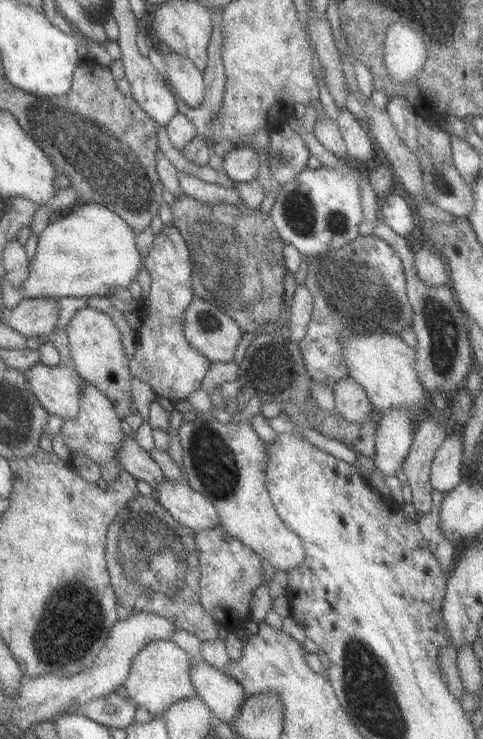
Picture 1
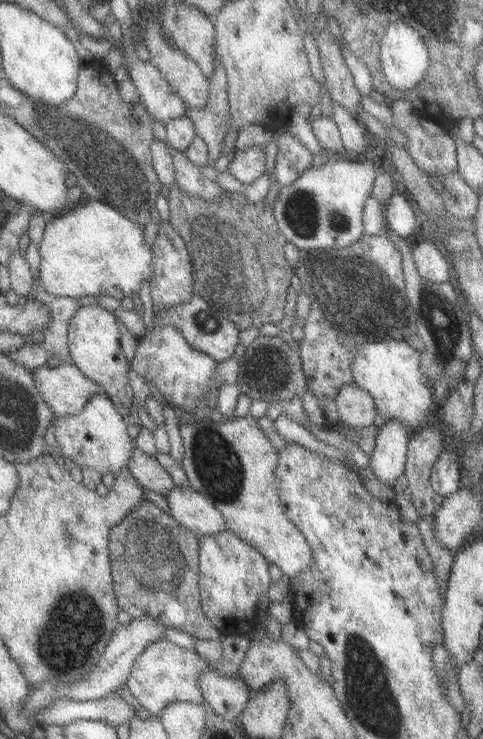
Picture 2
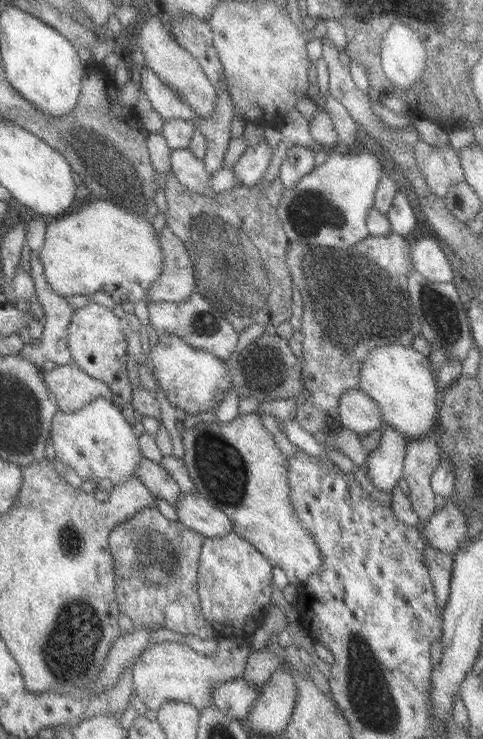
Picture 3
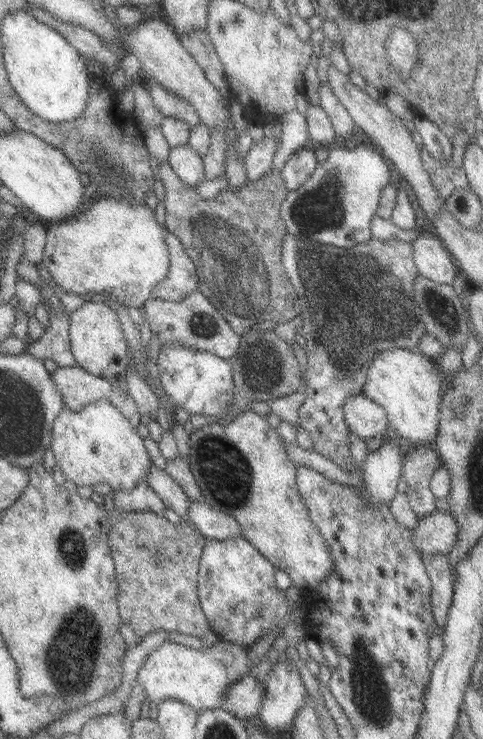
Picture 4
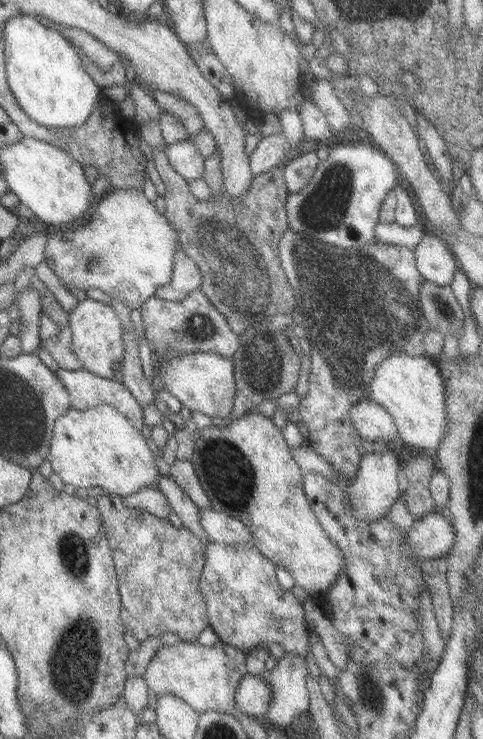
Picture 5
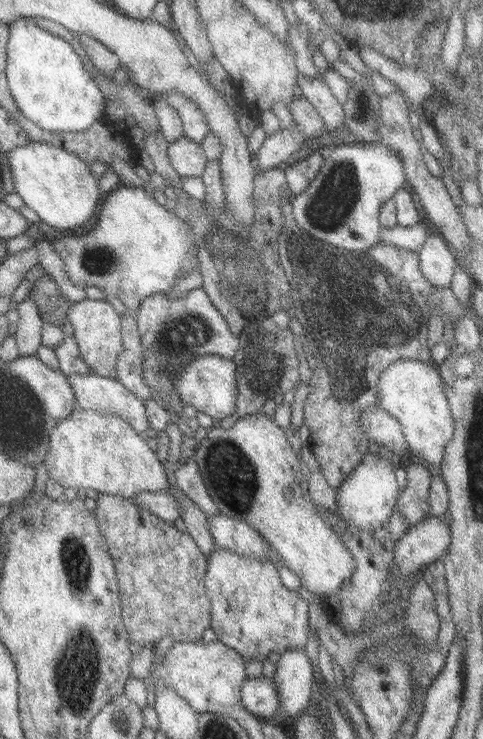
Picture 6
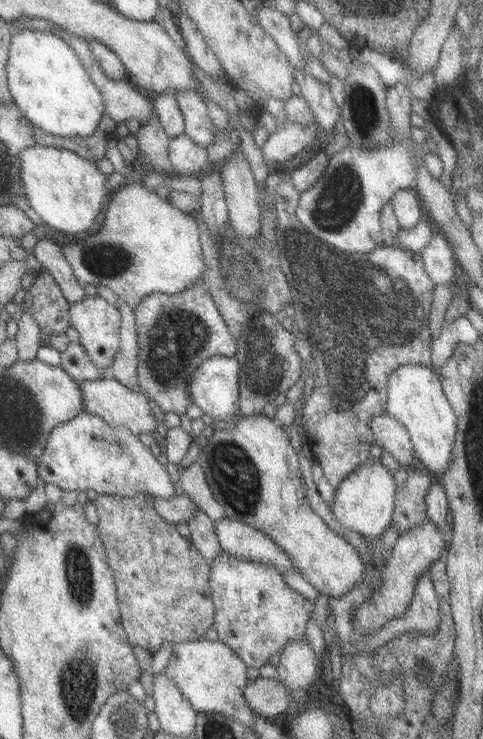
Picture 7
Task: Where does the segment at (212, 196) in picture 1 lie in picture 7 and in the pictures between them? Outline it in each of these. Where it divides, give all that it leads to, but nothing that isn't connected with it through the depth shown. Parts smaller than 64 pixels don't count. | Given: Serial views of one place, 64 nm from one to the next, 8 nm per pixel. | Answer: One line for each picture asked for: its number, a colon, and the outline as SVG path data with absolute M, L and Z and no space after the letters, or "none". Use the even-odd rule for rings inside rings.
2: M185 152L173 154L173 176L175 176L175 186L181 188L187 194L193 194L197 198L219 198L221 194L227 194L221 190L215 182L203 178L201 166L193 164Z
3: M171 150L169 156L171 174L177 178L181 186L201 196L209 196L209 174L205 170L203 160L195 158L189 150Z
4: M189 146L169 148L169 154L167 154L165 162L193 190L197 188L199 182L205 180L205 174L203 174L203 156L197 154L195 150L191 150Z
5: M189 140L177 142L175 146L167 146L165 154L167 154L169 166L173 166L173 170L187 182L203 178L205 158L199 154L199 150Z
6: M177 138L167 146L167 158L173 170L181 178L191 178L191 176L199 178L207 166L207 158L203 150L185 138Z
7: M183 134L177 138L169 140L169 162L173 166L173 174L181 172L183 176L199 176L203 174L203 170L207 170L209 158L207 158L207 150L195 146L189 138L185 138Z

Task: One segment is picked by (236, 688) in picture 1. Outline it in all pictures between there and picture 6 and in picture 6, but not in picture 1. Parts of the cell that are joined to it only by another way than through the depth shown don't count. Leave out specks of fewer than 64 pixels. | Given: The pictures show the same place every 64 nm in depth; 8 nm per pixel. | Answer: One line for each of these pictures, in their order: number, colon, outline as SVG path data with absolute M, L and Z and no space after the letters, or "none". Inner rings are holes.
2: M209 670L199 678L199 688L205 698L205 706L209 706L219 718L229 722L237 722L247 702L251 700L251 690L243 680L239 680L237 676L219 676L215 670Z
3: M229 680L213 686L213 708L223 712L227 718L243 722L255 700L259 698L261 690L247 680Z
4: M243 676L229 688L223 710L239 720L253 720L261 710L261 700L265 698L265 686L253 676Z
5: M247 674L245 678L241 678L233 700L235 700L235 706L239 712L243 712L255 720L261 720L269 710L271 698L273 698L273 694L271 694L271 688L265 682L265 678Z
6: M247 678L241 686L241 704L261 720L271 720L279 712L281 700L275 682L269 678Z

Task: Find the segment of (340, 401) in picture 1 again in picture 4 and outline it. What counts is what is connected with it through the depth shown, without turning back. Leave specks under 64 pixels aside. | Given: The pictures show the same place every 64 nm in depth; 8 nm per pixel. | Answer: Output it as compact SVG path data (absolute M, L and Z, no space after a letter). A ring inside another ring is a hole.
M353 396L343 402L343 422L349 426L351 434L361 440L367 438L381 438L385 440L391 434L391 426L387 424L385 412L381 406L373 404L365 396Z

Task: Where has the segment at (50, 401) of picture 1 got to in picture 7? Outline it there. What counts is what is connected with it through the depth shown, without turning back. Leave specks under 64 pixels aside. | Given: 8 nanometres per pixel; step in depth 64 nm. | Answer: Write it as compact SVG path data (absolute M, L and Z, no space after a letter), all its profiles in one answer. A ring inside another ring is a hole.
M103 378L99 382L79 382L79 394L81 394L81 404L83 412L101 418L109 426L125 426L131 434L151 434L155 430L155 418L151 416L149 410L149 398L145 394L139 394L123 384L117 384L111 378Z

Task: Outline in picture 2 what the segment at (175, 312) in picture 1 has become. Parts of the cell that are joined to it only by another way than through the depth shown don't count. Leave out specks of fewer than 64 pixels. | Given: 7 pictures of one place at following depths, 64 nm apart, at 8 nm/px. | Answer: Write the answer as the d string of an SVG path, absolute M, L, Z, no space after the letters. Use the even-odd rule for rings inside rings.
M161 222L157 236L151 244L151 254L153 254L153 276L149 278L149 294L153 300L153 324L155 328L151 334L145 332L137 340L135 346L135 356L131 360L131 370L141 376L145 382L155 384L157 392L165 398L167 406L179 408L185 414L197 412L197 400L205 400L209 384L219 384L217 378L217 362L213 362L207 354L201 354L183 340L177 330L173 330L171 324L159 324L157 318L163 310L169 310L173 306L181 306L189 302L193 296L193 274L191 274L191 258L185 248L183 238L171 228L171 224Z

